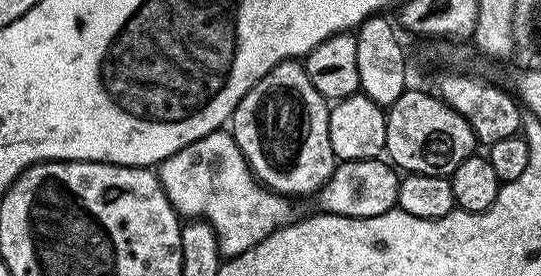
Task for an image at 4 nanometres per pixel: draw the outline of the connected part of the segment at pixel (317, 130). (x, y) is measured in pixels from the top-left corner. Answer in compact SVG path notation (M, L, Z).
M288 60L277 64L268 74L261 76L249 92L237 104L229 119L229 133L241 148L249 168L255 177L274 194L318 195L319 190L330 180L337 165L333 144L329 144L329 102L313 88L306 65L299 60Z

